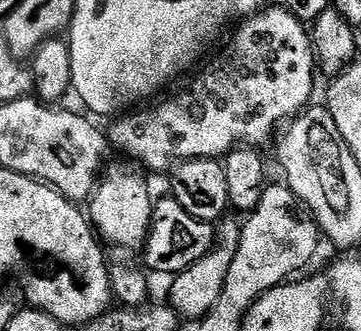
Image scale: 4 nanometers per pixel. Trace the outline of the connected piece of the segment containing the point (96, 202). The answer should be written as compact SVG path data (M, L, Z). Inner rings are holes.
M126 161L123 162L117 163L116 166L108 165L105 177L91 193L89 221L96 235L108 247L110 247L109 245L124 246L127 250L138 251L147 241L147 232L151 227L153 197L151 198L150 192L147 191L147 182L142 178L144 175L142 173L135 174L136 167ZM126 164L132 167L126 166Z

